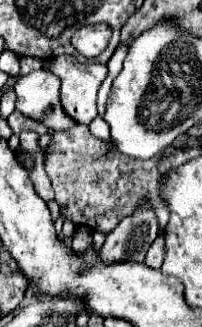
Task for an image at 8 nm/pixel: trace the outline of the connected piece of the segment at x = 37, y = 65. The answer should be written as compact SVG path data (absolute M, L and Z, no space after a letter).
M30 56L20 58L20 72L19 76L17 76L17 80L21 78L21 76L25 76L34 70L38 70L42 68L41 61L38 58L33 58Z

